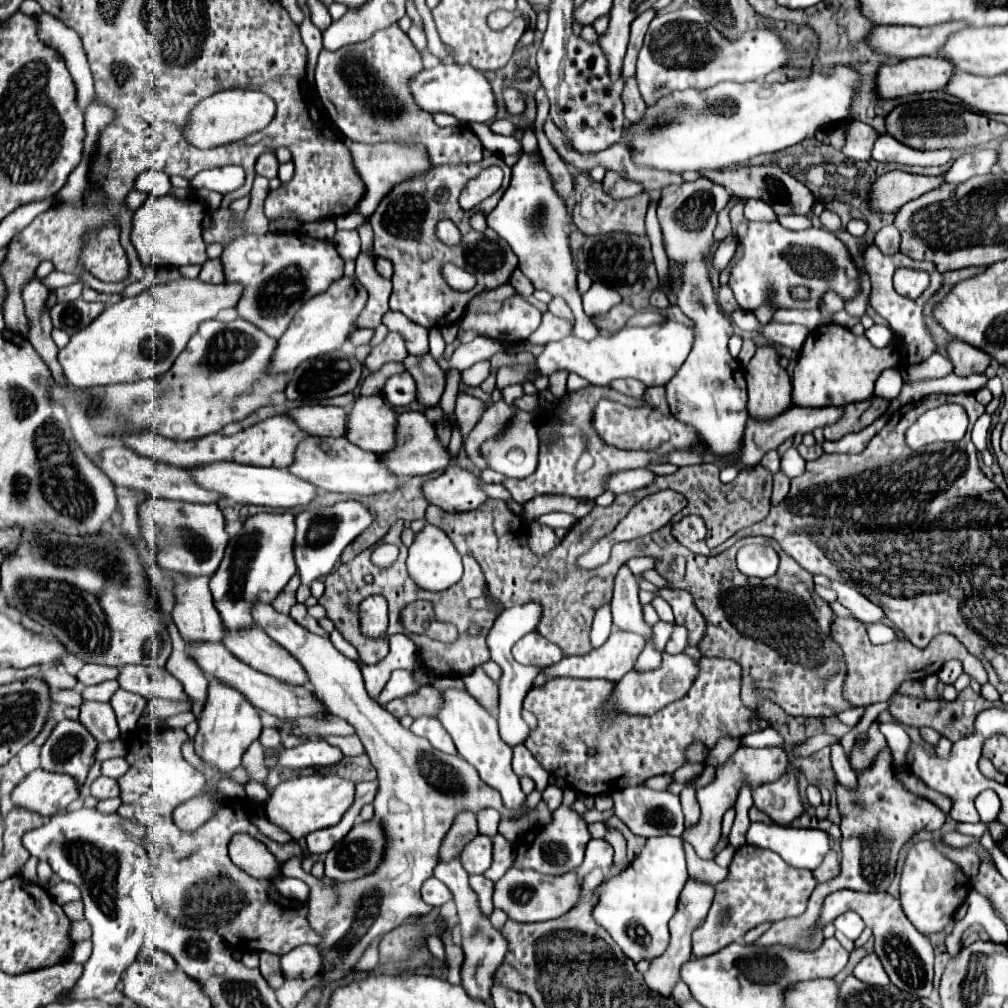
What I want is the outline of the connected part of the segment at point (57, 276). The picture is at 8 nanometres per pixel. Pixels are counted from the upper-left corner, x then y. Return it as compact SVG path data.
M54 270L52 274L48 274L44 278L44 284L48 288L60 288L60 286L66 286L66 284L74 284L74 282L82 282L76 274L68 274L68 272L58 272Z

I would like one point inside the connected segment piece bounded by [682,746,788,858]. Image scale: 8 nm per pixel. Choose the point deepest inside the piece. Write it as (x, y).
(755, 766)

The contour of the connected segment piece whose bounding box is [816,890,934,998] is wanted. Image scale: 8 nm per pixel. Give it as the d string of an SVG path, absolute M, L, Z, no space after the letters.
M836 890L824 898L816 930L822 930L836 916L846 910L856 912L874 934L874 952L880 958L888 978L900 990L906 990L918 998L930 996L932 992L932 968L934 968L934 948L922 932L918 932L906 918L900 900L888 892L858 892L858 890Z

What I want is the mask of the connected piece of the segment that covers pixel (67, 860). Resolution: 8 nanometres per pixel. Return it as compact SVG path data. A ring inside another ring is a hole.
M80 808L72 812L54 814L40 828L28 830L22 836L22 844L32 856L48 862L52 870L60 876L60 880L76 884L82 892L82 900L86 906L84 908L86 920L92 926L94 950L90 940L78 942L74 946L72 960L86 964L80 980L72 990L70 996L72 1000L100 998L106 992L114 992L126 966L130 966L130 962L134 962L140 952L146 932L146 922L142 912L134 906L130 894L120 892L120 888L122 882L130 878L132 874L130 868L134 868L134 862L130 862L128 858L130 856L132 860L136 858L134 850L136 846L144 844L144 838L146 838L144 826L128 818L122 818L116 812L102 814L96 808Z

